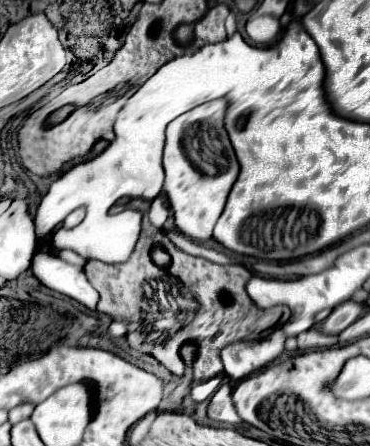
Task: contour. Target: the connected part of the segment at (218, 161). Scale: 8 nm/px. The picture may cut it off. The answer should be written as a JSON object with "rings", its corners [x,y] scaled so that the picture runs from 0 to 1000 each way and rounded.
{"rings":[[[608,222],[559,226],[527,244],[484,258],[451,285],[451,316],[441,339],[441,379],[457,460],[468,469],[478,513],[527,536],[565,540],[586,491],[597,487],[619,428],[646,392],[646,365],[603,285],[603,258],[614,244]]]}

